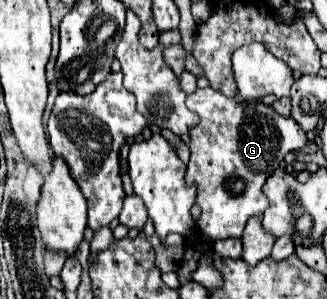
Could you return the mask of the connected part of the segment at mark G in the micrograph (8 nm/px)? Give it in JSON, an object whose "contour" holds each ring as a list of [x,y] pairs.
{"contour":[[[198,88],[186,98],[186,106],[200,116],[200,124],[190,130],[190,162],[186,170],[186,184],[196,186],[196,204],[202,210],[194,220],[196,228],[212,242],[242,238],[246,220],[264,214],[268,208],[262,192],[268,176],[288,152],[306,146],[306,134],[300,124],[290,120],[290,116],[278,114],[272,106],[260,100],[246,102],[244,106],[214,88]]]}

